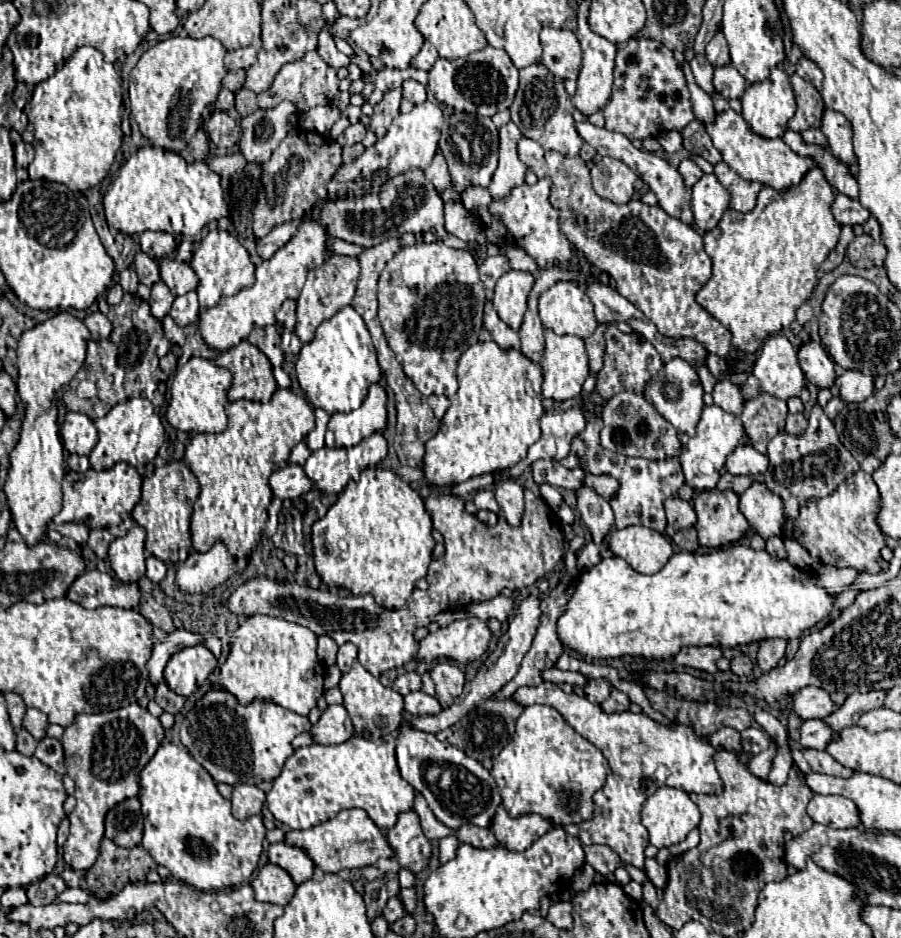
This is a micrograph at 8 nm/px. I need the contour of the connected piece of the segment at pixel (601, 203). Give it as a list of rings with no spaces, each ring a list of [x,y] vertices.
[[[520,138],[518,156],[526,164],[526,168],[532,170],[538,178],[552,180],[552,190],[550,190],[548,200],[558,210],[560,232],[568,238],[568,242],[574,248],[584,252],[586,260],[592,266],[608,272],[616,280],[616,290],[624,298],[630,298],[630,302],[634,302],[634,306],[642,310],[656,324],[660,334],[666,334],[670,338],[694,338],[702,342],[706,350],[710,350],[710,354],[720,356],[720,358],[736,356],[736,350],[730,346],[730,332],[696,302],[696,292],[708,282],[712,274],[712,260],[704,252],[702,236],[692,226],[688,226],[686,222],[678,218],[668,216],[658,204],[648,206],[638,198],[622,206],[602,200],[594,192],[592,182],[590,182],[590,170],[586,168],[586,162],[580,156],[566,158],[558,152],[544,150],[542,146],[538,146],[538,142],[530,138]]]

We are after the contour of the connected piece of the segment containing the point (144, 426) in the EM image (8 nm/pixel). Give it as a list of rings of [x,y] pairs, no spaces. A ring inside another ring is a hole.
[[[130,398],[114,406],[104,418],[98,418],[94,426],[100,436],[90,454],[90,466],[94,470],[106,470],[118,462],[140,468],[156,458],[156,452],[164,442],[164,426],[160,422],[160,416],[154,412],[154,406],[146,398]]]

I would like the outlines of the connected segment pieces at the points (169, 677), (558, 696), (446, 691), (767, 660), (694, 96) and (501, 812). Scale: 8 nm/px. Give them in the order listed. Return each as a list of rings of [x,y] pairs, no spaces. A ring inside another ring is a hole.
[[[204,646],[182,648],[164,668],[164,682],[180,696],[190,696],[216,670],[216,656]]]
[[[542,682],[538,686],[522,686],[512,696],[514,702],[522,706],[546,704],[562,714],[562,718],[588,742],[602,750],[606,756],[612,776],[608,776],[602,790],[596,792],[594,818],[580,824],[580,842],[588,844],[606,844],[610,846],[626,864],[644,868],[644,848],[648,846],[648,832],[640,822],[640,810],[646,798],[660,786],[680,788],[688,794],[716,794],[722,790],[720,776],[714,766],[714,752],[722,748],[714,748],[712,744],[700,740],[700,736],[690,726],[662,726],[648,718],[646,714],[622,712],[622,714],[606,714],[598,704],[588,702],[576,694],[564,694],[556,684]],[[658,766],[666,766],[666,778],[658,778]]]
[[[438,662],[432,672],[430,672],[432,680],[434,680],[434,686],[436,686],[436,698],[440,702],[442,708],[446,706],[452,706],[452,702],[460,696],[462,692],[462,686],[466,682],[464,678],[464,672],[450,664],[450,662]]]
[[[782,638],[762,640],[762,642],[758,642],[756,662],[764,672],[768,672],[778,666],[778,660],[784,656],[784,652],[786,652],[786,640],[782,640]]]
[[[680,54],[680,56],[676,56],[676,60],[682,64],[682,70],[684,70],[684,76],[686,76],[686,84],[688,84],[688,90],[690,90],[692,112],[694,112],[696,120],[700,120],[702,124],[712,124],[714,118],[716,118],[712,98],[710,98],[704,90],[698,90],[698,86],[696,86],[696,82],[694,82],[694,76],[692,76],[692,70],[690,70],[688,62],[684,60],[684,56]]]
[[[498,806],[490,822],[490,830],[494,832],[498,844],[512,852],[526,850],[536,838],[546,834],[550,828],[552,828],[552,822],[538,814],[510,818],[502,806]]]

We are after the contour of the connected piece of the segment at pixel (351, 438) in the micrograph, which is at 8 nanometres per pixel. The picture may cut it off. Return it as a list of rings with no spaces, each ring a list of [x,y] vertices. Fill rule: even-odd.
[[[378,384],[370,386],[358,410],[348,414],[332,414],[326,430],[328,448],[356,446],[360,440],[386,428],[386,392]]]

